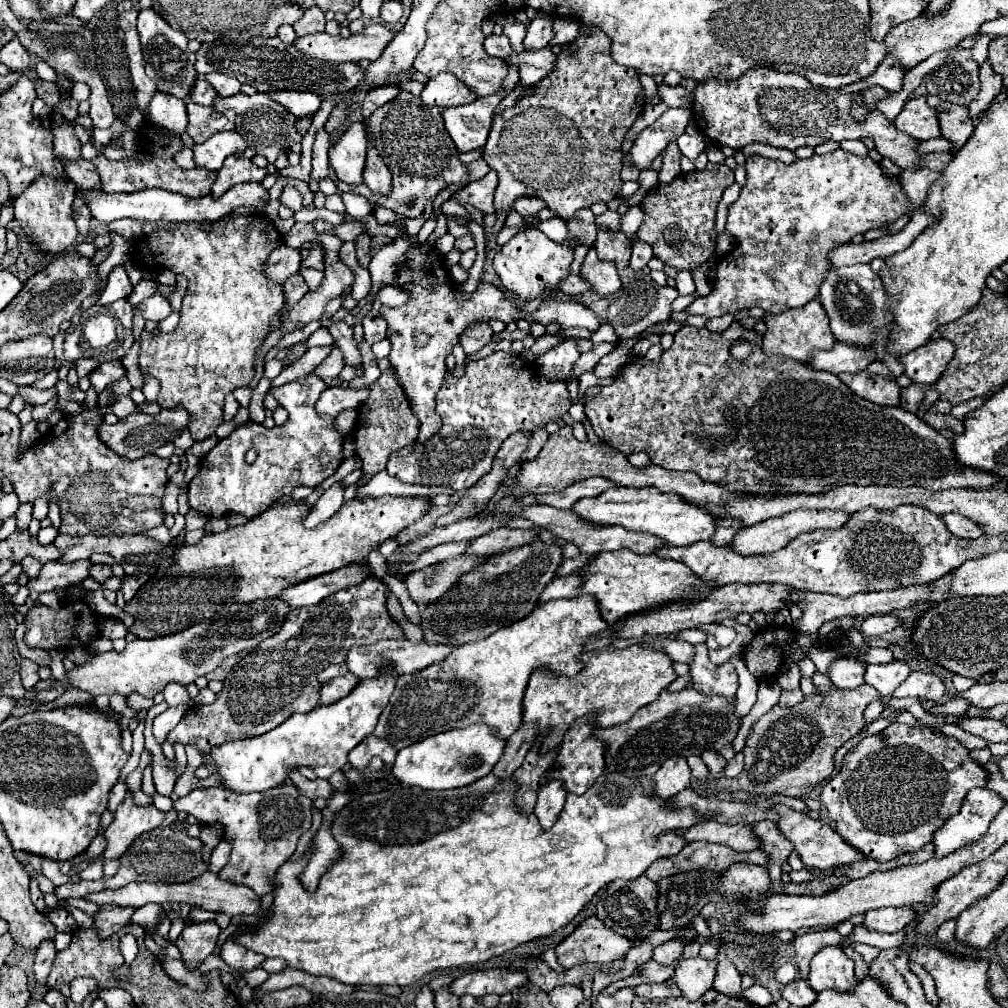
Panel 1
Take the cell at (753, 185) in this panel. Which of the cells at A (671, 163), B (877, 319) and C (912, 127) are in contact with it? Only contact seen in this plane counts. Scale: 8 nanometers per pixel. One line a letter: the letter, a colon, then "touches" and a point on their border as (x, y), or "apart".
A: apart
B: touches (822, 282)
C: apart

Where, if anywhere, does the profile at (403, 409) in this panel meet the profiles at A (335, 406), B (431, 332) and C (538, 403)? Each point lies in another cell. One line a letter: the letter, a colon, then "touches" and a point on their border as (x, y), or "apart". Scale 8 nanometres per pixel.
A: touches (365, 399)
B: touches (408, 400)
C: touches (396, 451)

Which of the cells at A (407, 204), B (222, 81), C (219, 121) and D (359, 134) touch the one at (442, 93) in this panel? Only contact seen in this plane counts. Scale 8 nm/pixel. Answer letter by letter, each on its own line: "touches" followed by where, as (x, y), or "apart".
A: touches (429, 104)
B: apart
C: apart
D: apart

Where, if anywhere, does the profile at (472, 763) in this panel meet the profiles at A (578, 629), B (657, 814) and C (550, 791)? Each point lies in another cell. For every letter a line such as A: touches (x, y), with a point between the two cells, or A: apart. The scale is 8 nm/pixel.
A: touches (456, 728)
B: touches (445, 788)
C: apart

